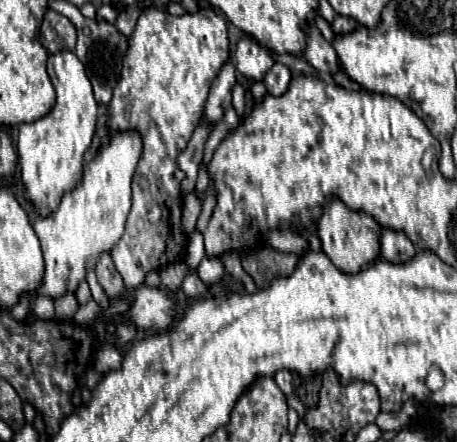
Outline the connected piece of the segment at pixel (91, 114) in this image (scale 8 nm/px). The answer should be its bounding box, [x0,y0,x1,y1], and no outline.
[18,51,98,217]

